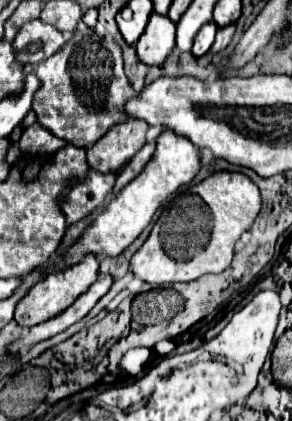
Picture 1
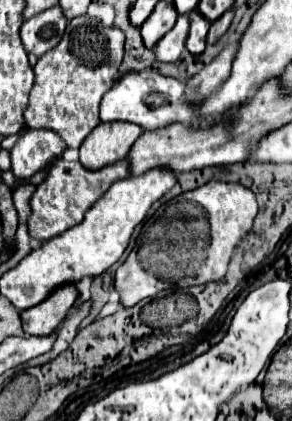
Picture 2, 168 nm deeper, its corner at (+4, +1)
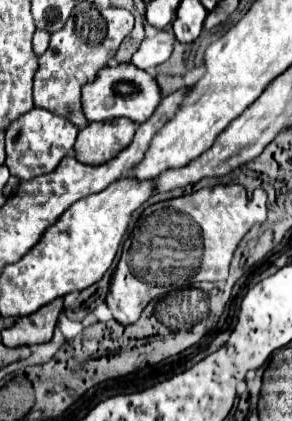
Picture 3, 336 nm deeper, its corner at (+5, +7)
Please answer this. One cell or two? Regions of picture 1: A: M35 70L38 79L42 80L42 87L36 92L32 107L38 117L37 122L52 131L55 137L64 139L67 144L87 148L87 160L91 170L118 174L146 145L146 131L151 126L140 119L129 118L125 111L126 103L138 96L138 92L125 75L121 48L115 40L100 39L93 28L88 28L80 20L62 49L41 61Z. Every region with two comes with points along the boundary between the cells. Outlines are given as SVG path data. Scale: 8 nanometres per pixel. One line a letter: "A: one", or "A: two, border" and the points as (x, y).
A: two, border (128, 119), (115, 123), (98, 140), (86, 147)

